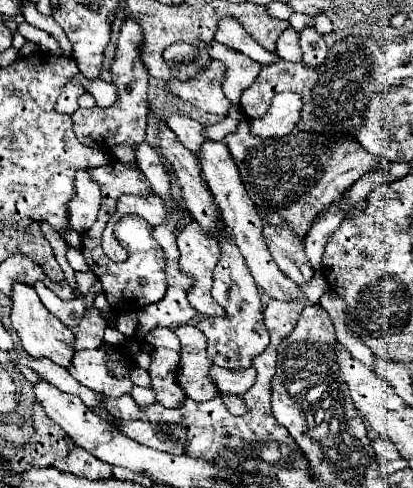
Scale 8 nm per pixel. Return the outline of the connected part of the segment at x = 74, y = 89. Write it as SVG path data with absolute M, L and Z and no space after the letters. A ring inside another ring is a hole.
M71 79L71 81L65 85L65 89L61 91L61 95L59 95L59 99L57 99L57 105L55 105L55 107L57 107L55 111L73 115L73 113L79 109L77 99L79 99L79 95L83 95L83 93L85 93L85 89L81 87L81 83L79 83L77 79Z

